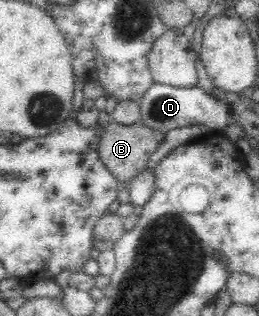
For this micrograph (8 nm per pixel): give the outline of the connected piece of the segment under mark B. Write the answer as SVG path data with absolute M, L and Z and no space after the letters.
M104 121L104 132L98 147L99 160L122 186L127 185L146 169L147 160L164 142L164 138L165 135L162 132L146 128L141 121L133 126Z

